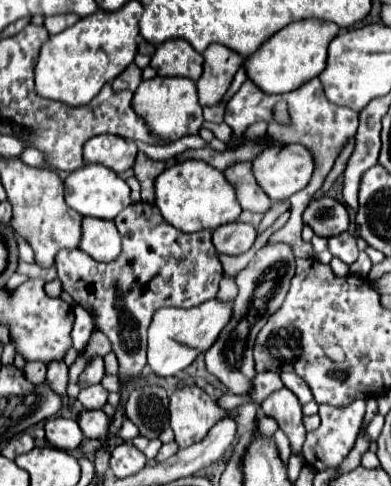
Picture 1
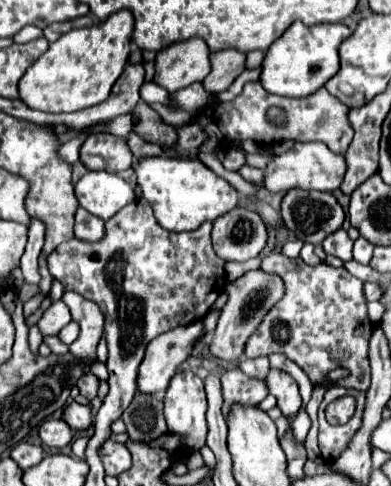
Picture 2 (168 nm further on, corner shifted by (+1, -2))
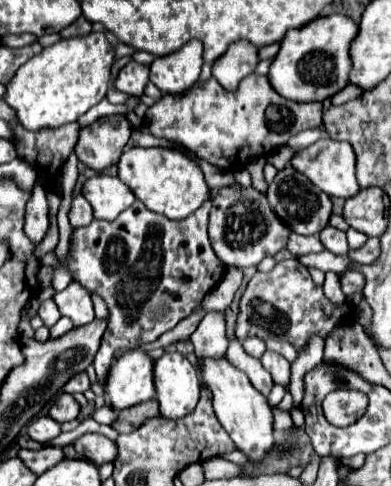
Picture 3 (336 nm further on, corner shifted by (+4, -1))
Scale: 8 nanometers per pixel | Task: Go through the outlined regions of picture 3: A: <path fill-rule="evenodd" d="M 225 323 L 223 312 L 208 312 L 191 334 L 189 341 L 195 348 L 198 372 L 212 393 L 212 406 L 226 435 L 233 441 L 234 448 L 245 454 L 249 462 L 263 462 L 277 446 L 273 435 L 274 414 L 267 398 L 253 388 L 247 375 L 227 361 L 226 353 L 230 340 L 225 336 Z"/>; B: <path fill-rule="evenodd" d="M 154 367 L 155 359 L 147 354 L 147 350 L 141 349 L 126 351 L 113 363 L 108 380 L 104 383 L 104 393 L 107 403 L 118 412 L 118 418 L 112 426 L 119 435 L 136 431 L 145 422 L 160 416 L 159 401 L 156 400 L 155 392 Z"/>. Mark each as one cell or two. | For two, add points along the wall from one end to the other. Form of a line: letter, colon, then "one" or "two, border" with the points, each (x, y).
A: two, border (225, 357), (205, 359), (200, 365), (201, 375)
B: two, border (155, 397), (123, 407), (118, 413)

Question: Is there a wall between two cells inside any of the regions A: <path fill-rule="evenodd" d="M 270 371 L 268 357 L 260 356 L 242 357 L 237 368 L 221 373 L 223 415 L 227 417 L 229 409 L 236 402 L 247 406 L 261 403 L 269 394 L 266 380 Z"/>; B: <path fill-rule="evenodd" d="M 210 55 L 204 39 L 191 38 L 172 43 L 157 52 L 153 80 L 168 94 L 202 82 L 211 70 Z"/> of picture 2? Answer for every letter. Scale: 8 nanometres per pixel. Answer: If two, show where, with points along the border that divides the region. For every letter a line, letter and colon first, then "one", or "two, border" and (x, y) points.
A: two, border (237, 367), (246, 375), (265, 380)
B: one

